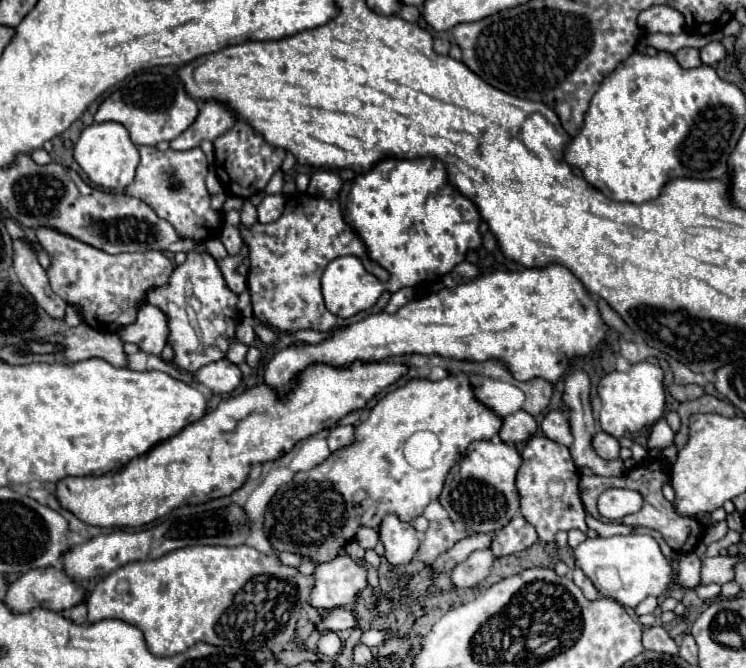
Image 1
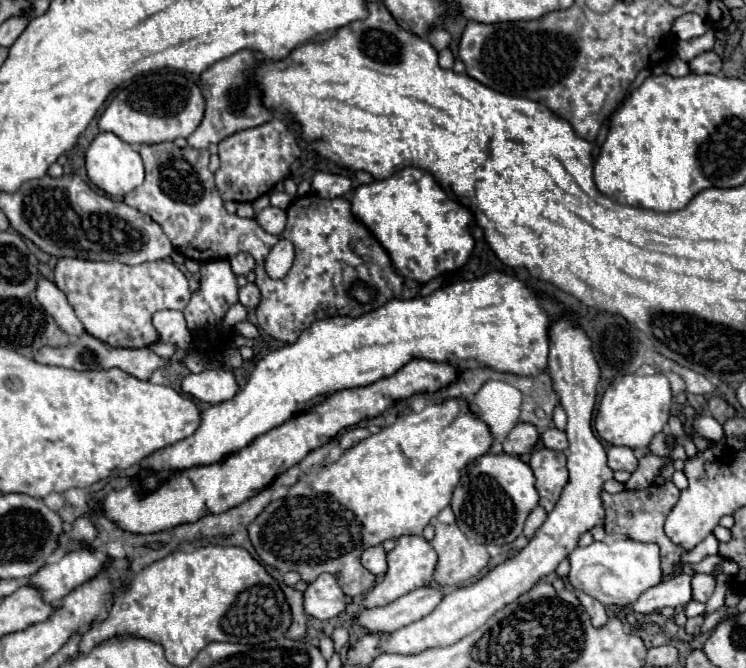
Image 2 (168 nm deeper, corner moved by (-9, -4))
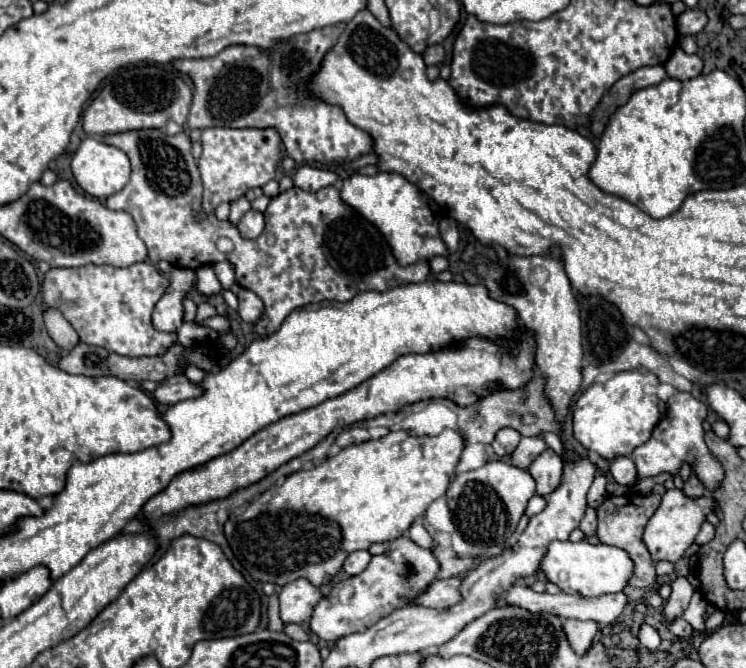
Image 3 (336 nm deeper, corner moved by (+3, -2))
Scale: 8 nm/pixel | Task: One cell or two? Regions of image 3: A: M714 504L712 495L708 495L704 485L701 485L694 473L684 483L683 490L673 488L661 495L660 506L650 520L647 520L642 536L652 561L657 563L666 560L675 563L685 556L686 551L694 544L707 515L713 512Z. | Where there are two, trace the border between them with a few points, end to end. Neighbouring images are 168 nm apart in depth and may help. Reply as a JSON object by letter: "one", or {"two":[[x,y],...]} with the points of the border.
{"A":{"two":[[681,491],[692,498],[708,495]]}}

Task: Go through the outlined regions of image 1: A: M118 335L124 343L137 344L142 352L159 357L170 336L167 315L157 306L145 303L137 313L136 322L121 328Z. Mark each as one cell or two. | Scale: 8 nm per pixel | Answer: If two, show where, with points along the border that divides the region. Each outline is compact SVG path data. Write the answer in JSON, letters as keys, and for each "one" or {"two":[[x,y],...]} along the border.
{"A":"one"}

